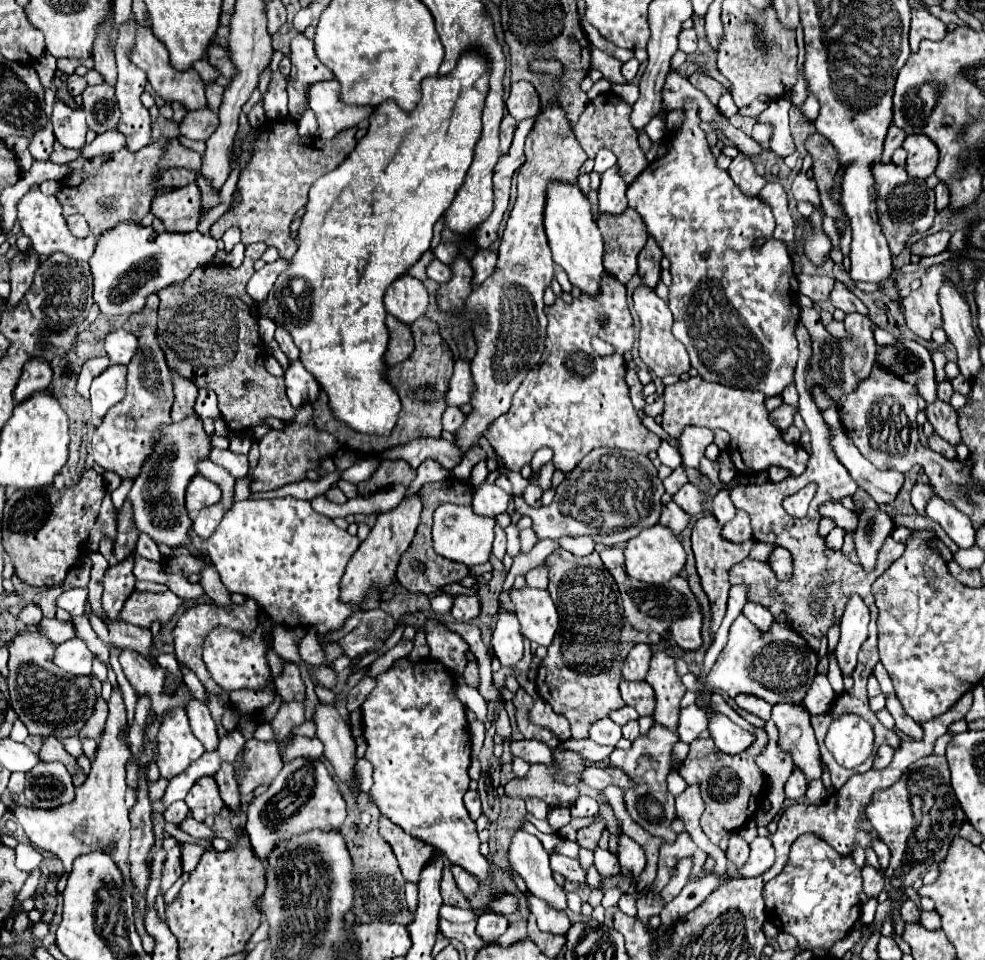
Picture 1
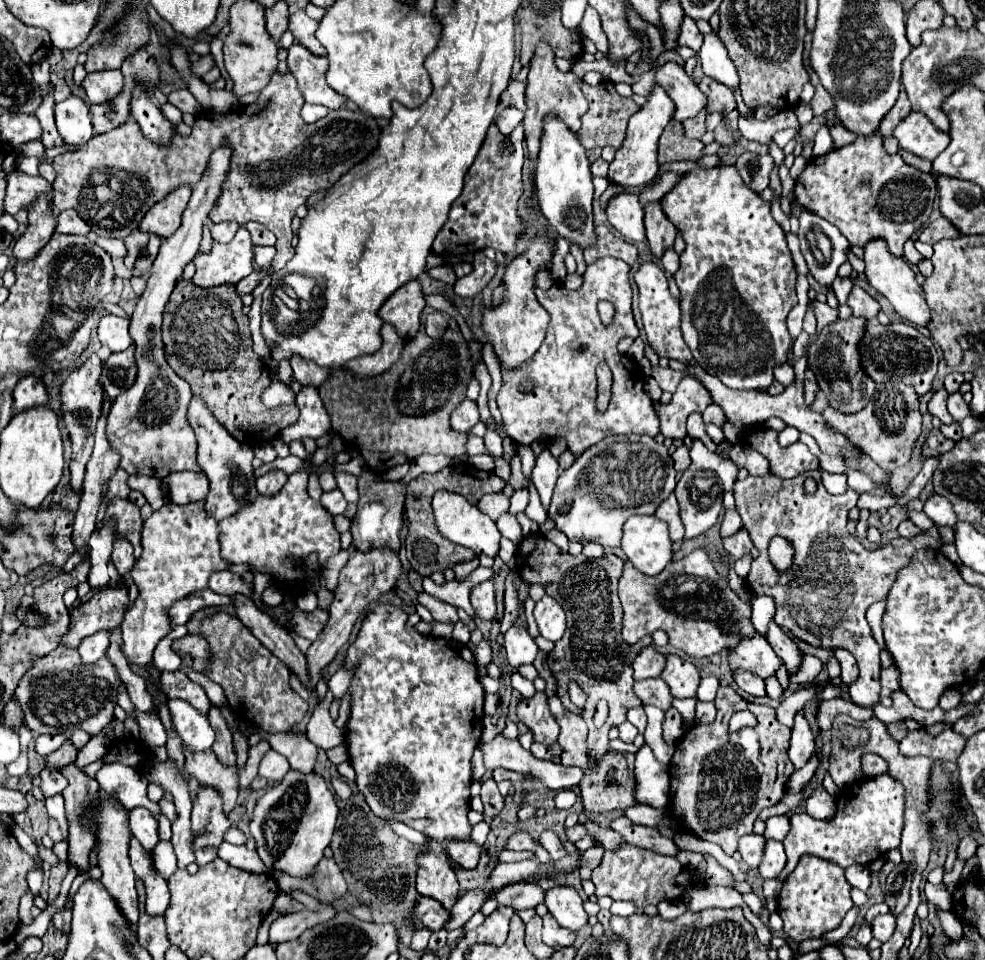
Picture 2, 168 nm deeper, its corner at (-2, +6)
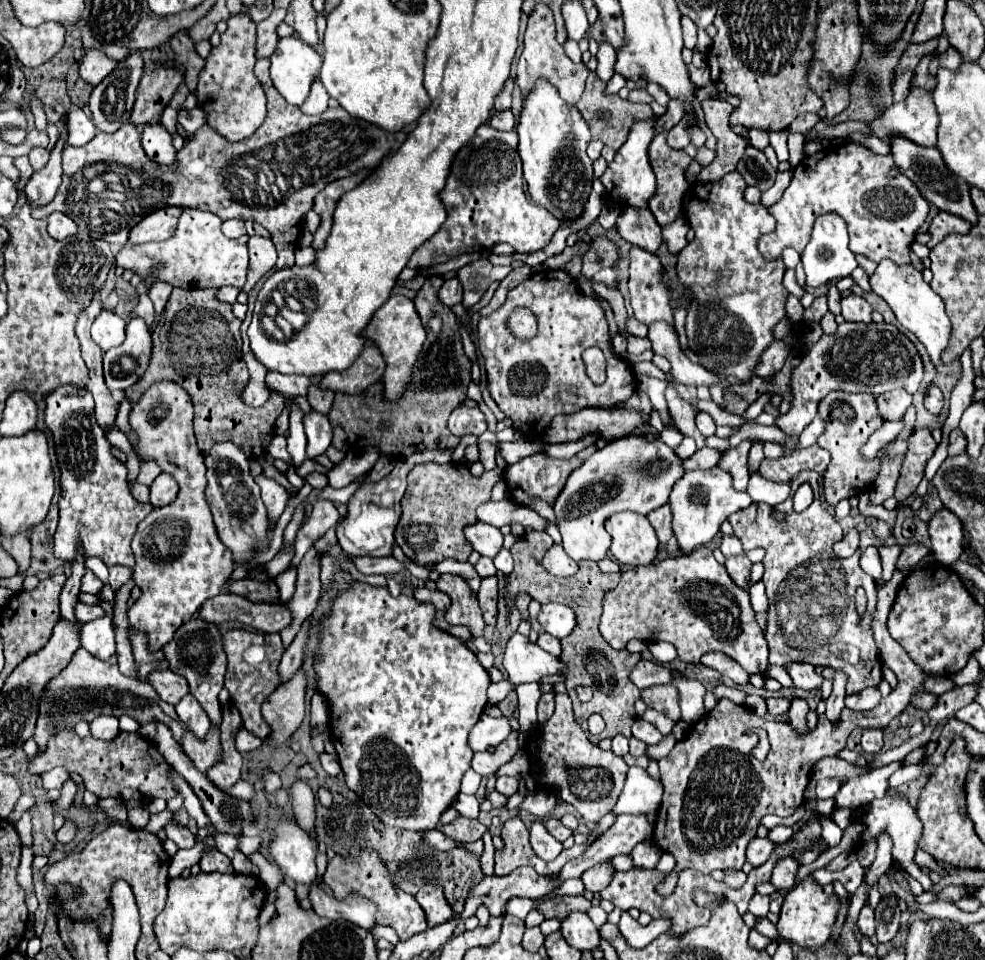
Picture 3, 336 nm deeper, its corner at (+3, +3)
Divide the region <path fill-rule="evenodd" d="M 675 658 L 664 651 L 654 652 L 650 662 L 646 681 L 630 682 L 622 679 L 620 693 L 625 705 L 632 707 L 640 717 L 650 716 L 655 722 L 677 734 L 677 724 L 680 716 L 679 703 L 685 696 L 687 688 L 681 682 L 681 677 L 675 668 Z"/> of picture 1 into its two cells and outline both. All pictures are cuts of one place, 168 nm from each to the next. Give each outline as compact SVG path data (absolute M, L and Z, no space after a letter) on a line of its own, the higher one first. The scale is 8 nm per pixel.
M664 651L654 652L646 682L655 693L654 721L677 734L679 703L688 689L681 682L682 676L677 674L675 666L673 656Z
M622 679L620 693L625 705L632 707L640 717L654 715L655 693L646 681L630 682Z

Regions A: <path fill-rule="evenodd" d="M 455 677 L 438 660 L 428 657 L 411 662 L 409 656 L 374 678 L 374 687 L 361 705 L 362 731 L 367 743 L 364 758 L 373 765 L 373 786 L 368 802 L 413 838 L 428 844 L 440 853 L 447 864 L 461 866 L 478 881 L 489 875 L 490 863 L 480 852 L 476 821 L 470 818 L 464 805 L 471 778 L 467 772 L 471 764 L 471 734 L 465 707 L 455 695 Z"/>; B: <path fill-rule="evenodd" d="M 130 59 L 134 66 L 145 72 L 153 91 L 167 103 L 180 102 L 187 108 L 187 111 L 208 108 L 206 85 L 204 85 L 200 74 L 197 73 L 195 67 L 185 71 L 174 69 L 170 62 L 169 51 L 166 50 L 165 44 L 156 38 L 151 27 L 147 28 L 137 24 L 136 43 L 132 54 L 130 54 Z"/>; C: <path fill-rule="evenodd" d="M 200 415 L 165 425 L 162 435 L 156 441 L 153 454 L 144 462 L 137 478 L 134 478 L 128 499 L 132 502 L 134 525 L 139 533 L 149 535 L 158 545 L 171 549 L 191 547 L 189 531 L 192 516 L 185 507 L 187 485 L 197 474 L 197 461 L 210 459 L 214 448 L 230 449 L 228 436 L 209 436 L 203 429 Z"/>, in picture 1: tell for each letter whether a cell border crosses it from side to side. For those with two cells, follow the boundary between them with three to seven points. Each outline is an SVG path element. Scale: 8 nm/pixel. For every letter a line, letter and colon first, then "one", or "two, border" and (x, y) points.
A: one
B: one
C: one

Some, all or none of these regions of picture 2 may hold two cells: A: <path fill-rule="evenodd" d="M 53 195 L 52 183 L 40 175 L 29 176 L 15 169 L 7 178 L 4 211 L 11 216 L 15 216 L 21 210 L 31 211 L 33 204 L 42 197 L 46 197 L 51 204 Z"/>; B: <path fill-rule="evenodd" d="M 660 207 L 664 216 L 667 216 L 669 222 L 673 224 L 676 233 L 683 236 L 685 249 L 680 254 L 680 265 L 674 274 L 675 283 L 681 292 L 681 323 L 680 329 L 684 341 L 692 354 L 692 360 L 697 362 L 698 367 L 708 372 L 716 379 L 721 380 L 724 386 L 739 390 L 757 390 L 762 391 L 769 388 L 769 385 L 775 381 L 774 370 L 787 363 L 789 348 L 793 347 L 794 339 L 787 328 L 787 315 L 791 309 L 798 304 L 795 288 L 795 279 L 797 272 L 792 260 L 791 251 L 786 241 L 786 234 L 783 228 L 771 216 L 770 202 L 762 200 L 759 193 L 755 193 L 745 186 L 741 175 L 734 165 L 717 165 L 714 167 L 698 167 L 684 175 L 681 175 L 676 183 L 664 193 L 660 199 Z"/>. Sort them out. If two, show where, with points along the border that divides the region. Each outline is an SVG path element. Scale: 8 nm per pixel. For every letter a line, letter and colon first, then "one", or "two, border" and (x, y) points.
A: one
B: one

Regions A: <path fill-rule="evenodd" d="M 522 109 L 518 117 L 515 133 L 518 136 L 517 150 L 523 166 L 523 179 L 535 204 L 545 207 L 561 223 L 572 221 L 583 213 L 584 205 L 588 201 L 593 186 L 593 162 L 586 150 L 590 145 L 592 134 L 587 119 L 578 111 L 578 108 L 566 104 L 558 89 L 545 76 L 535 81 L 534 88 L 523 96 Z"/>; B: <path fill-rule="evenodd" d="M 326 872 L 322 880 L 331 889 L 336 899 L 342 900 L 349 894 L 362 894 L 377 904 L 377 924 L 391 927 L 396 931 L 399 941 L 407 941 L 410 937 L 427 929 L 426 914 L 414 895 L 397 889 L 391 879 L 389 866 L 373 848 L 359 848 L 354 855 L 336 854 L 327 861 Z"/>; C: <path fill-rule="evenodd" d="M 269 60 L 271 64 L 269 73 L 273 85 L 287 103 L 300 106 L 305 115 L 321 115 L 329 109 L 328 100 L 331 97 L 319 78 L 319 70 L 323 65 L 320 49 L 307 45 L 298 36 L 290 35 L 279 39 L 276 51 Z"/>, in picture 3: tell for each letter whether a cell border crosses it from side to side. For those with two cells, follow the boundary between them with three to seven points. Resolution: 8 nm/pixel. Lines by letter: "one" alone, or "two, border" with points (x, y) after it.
A: one
B: one
C: two, border (318, 76), (311, 82), (308, 95), (300, 106)

